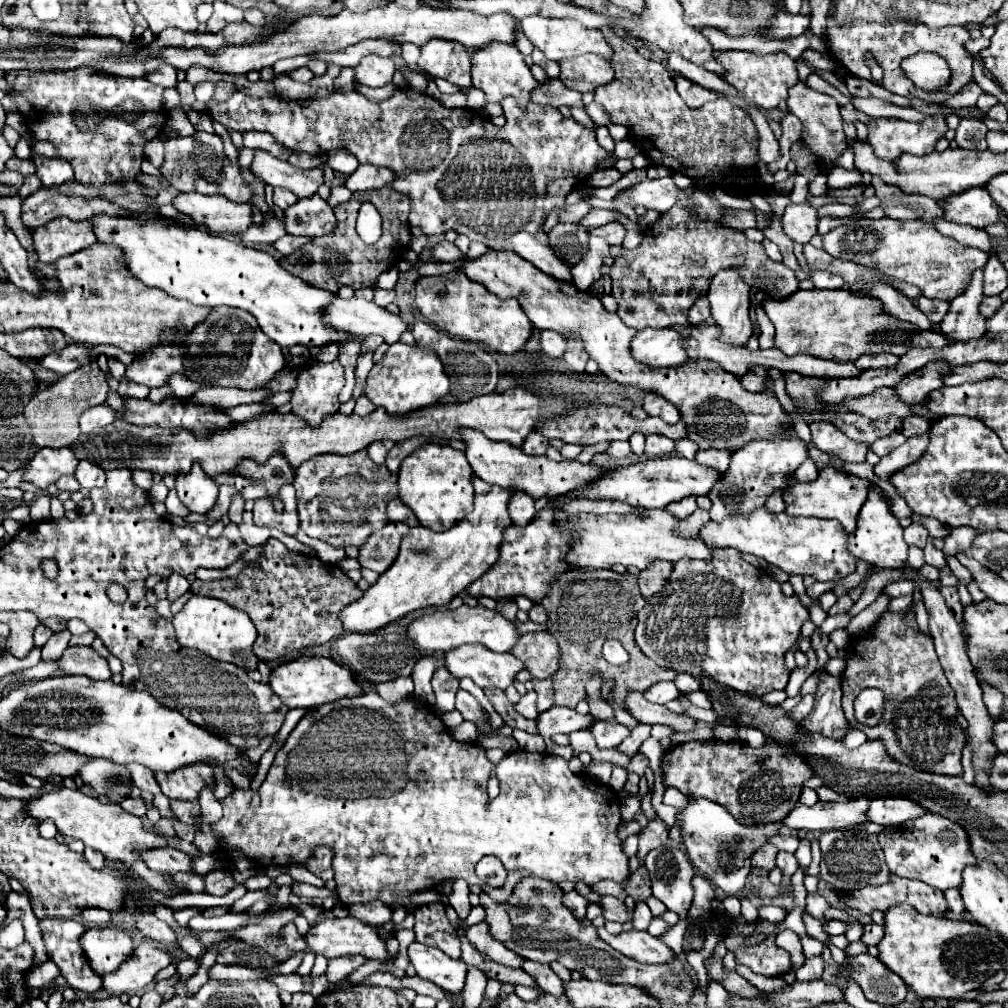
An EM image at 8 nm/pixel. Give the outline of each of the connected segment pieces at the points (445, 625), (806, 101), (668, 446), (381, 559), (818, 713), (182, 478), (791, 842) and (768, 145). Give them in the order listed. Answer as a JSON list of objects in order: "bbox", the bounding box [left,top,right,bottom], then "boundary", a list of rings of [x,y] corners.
[{"bbox":[408,604,520,654],"boundary":[[[462,604],[458,610],[438,608],[432,614],[424,614],[408,626],[408,636],[426,654],[434,654],[438,650],[448,652],[448,650],[462,646],[462,644],[484,644],[494,652],[510,652],[512,646],[520,640],[520,632],[516,630],[514,622],[506,620],[500,612],[488,610],[480,604],[478,606]]]},{"bbox":[788,82,847,164],"boundary":[[[798,82],[788,96],[788,108],[790,112],[802,122],[802,142],[823,163],[830,164],[847,148],[847,138],[842,130],[842,116],[838,102],[828,96],[820,94],[812,88],[808,88],[804,82]]]},{"bbox":[644,434,676,458],"boundary":[[[652,434],[652,436],[646,436],[646,448],[644,448],[644,454],[650,458],[650,456],[664,456],[664,454],[672,454],[674,452],[674,446],[676,442],[670,440],[670,438],[664,438],[660,434]]]},{"bbox":[358,524,408,574],"boundary":[[[386,524],[382,530],[376,530],[368,542],[360,548],[358,562],[364,568],[376,570],[382,574],[396,560],[400,550],[400,540],[408,532],[406,524]]]},{"bbox":[800,674,850,740],"boundary":[[[822,674],[814,698],[816,700],[812,712],[800,722],[802,730],[806,734],[824,734],[828,738],[844,740],[844,736],[850,730],[850,724],[840,706],[840,698],[842,698],[840,678]]]},{"bbox":[176,464,218,514],"boundary":[[[196,464],[188,474],[176,476],[176,492],[182,504],[198,514],[208,514],[218,498],[218,486]]]},{"bbox":[768,834,800,852],"boundary":[[[776,834],[776,836],[772,836],[772,838],[768,838],[768,844],[772,844],[772,846],[776,846],[778,850],[782,850],[782,852],[796,852],[796,848],[798,848],[798,844],[800,844],[800,838],[794,838],[794,836],[780,836],[780,834]]]},{"bbox":[748,106,780,164],"boundary":[[[750,106],[748,112],[750,112],[752,122],[754,122],[756,130],[758,130],[758,138],[760,138],[760,142],[758,142],[758,154],[760,154],[760,160],[764,164],[770,164],[770,162],[778,160],[780,158],[780,144],[774,138],[772,130],[770,130],[766,118],[764,118],[764,112],[760,108],[756,108],[756,106]]]}]

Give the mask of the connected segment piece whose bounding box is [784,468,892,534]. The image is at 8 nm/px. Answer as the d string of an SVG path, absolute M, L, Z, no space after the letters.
M824 468L814 482L798 482L798 484L790 486L788 490L784 490L784 502L788 506L786 514L792 514L792 516L816 516L816 518L836 518L844 526L844 530L848 534L852 534L856 530L858 514L860 514L862 504L868 498L870 488L878 490L888 506L892 504L890 498L882 492L882 488L876 486L872 480L852 476L852 474L846 474L842 470L836 470L836 468Z

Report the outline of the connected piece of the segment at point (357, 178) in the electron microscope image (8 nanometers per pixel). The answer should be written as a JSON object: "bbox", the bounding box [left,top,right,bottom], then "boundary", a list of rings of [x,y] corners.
{"bbox":[346,164,392,192],"boundary":[[[362,164],[354,174],[348,176],[346,186],[352,192],[362,192],[362,190],[378,190],[388,184],[392,184],[392,170],[384,166],[372,166],[372,164]]]}

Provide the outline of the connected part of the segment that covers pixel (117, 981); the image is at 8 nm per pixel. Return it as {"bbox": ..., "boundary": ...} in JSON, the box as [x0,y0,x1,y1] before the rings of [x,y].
{"bbox":[104,940,170,992],"boundary":[[[144,940],[120,966],[118,970],[104,974],[104,988],[110,992],[134,992],[148,986],[156,972],[170,964],[170,956],[158,950],[154,940]]]}

